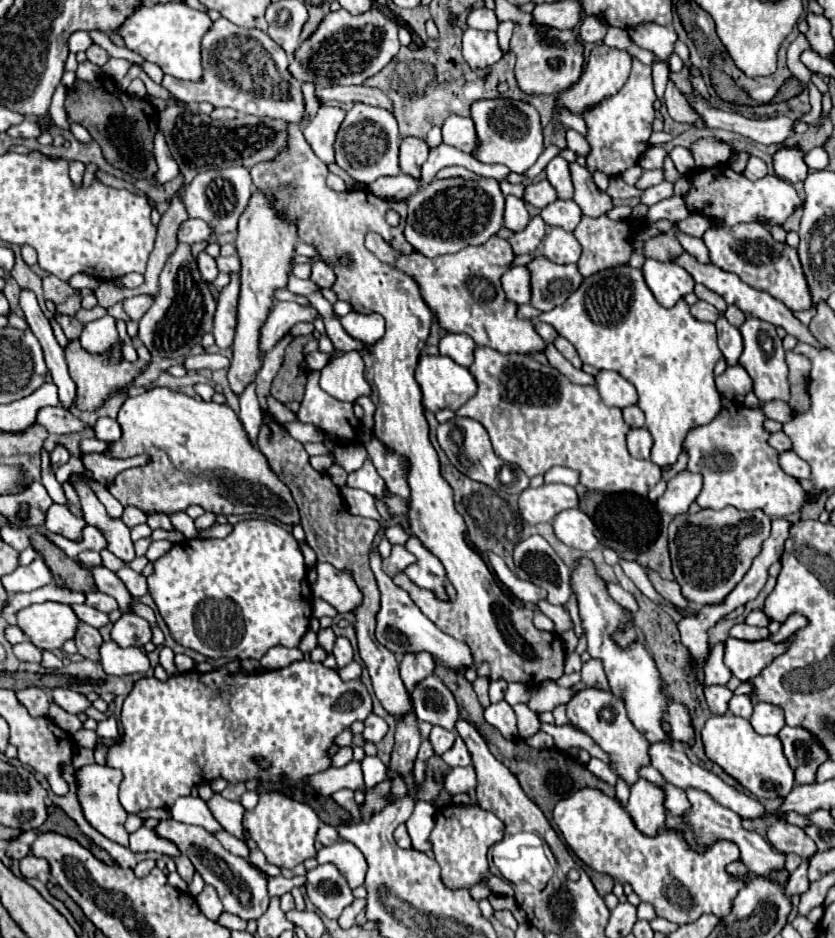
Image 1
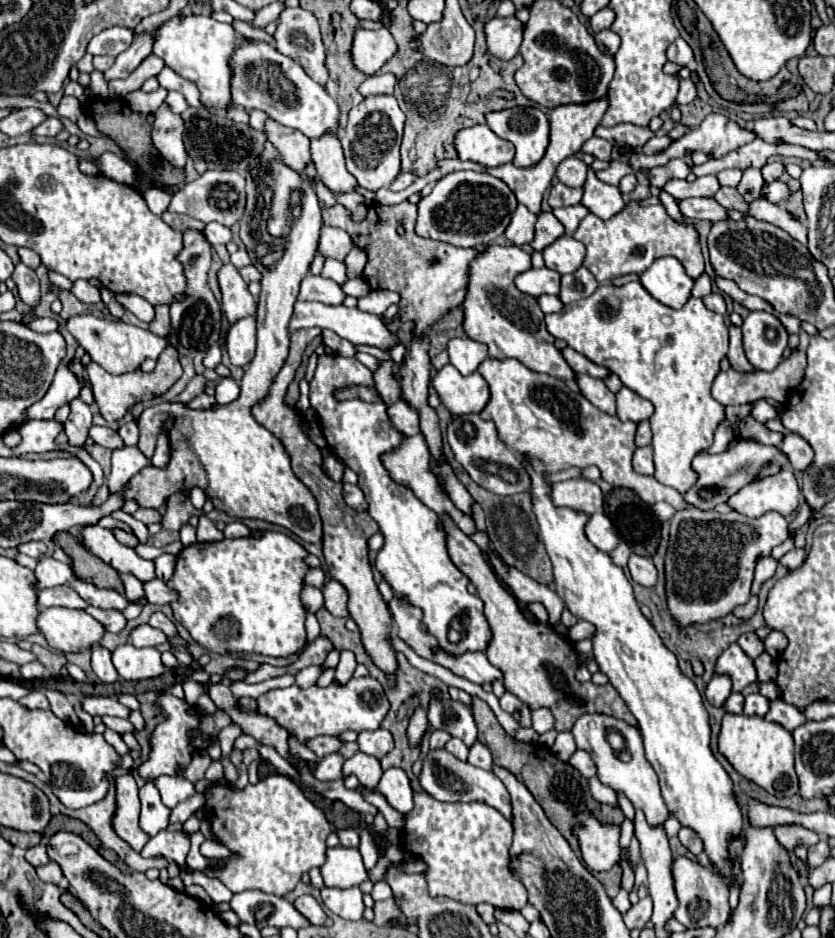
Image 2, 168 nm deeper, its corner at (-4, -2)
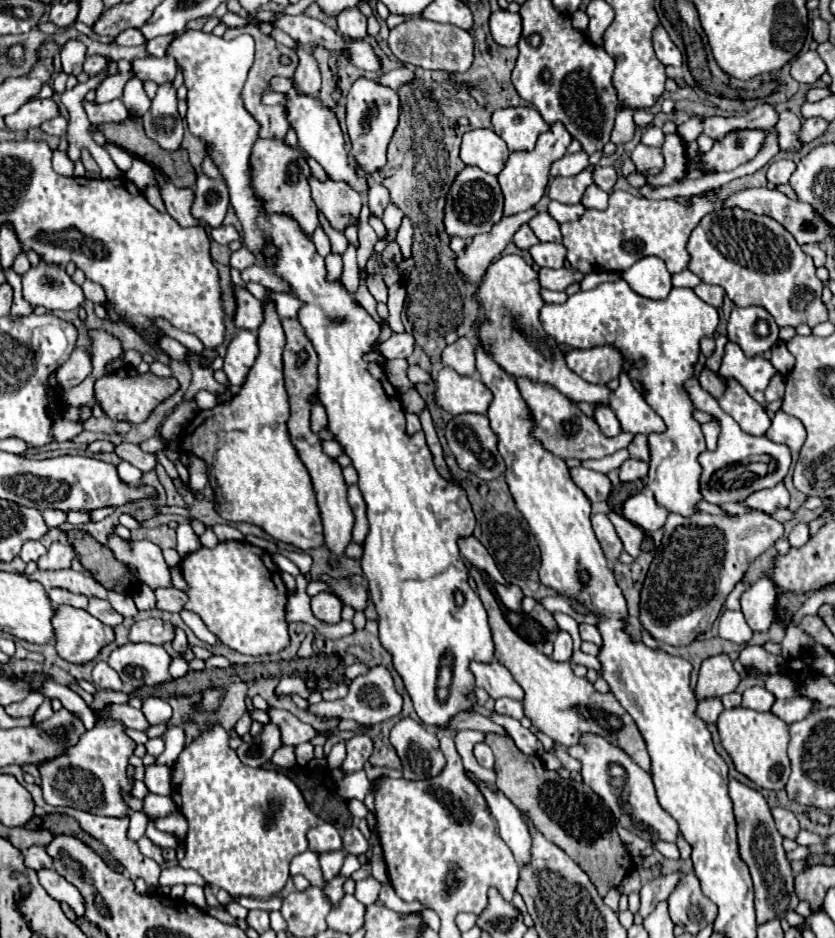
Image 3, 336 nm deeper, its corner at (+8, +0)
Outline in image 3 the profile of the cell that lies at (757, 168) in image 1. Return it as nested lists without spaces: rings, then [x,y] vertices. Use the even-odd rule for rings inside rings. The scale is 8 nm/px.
[[[790,159],[774,161],[774,163],[770,163],[770,169],[768,169],[768,181],[774,185],[784,185],[784,183],[788,183],[794,169],[796,169],[796,163]]]

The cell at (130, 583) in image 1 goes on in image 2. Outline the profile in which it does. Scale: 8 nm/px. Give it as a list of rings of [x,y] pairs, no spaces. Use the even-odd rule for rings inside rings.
[[[152,579],[152,581],[144,581],[144,597],[148,603],[156,603],[156,605],[168,605],[172,601],[176,601],[176,591],[172,591],[170,587],[166,587],[164,581],[160,579]]]

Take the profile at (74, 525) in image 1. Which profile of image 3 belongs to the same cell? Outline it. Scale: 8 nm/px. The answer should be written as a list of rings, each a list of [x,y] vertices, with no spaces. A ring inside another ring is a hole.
[[[110,535],[108,549],[112,549],[116,559],[120,559],[128,567],[132,567],[138,573],[140,581],[150,585],[152,589],[172,587],[170,567],[166,565],[160,547],[156,547],[154,543],[150,543],[150,541],[124,541],[118,535]]]

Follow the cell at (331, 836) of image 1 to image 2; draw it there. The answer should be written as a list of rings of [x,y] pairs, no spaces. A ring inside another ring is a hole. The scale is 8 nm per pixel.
[[[340,829],[336,833],[338,833],[338,839],[340,839],[340,845],[344,845],[344,847],[358,847],[360,837],[358,837],[356,829]]]

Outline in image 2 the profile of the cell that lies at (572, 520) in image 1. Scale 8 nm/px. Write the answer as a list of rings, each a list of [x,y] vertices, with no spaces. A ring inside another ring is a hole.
[[[602,513],[590,515],[588,525],[586,525],[586,537],[588,537],[588,541],[592,541],[592,545],[596,549],[606,551],[606,553],[610,553],[620,541],[618,535],[614,533],[612,521],[606,515],[602,515]]]

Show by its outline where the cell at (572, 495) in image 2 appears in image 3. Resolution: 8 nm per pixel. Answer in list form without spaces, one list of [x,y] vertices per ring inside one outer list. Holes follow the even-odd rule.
[[[574,467],[570,473],[574,483],[588,495],[590,501],[608,501],[612,493],[612,481],[608,475],[586,467]]]

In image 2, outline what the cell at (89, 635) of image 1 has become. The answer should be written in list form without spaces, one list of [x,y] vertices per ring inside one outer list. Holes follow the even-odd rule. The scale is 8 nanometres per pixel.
[[[96,643],[96,645],[92,645],[90,653],[92,653],[92,669],[100,677],[100,681],[114,683],[118,679],[118,673],[110,661],[110,651],[106,647],[102,647],[100,643]]]

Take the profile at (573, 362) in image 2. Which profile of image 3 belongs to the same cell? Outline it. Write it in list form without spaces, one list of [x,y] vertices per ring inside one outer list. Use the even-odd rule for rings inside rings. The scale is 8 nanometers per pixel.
[[[612,345],[574,349],[566,355],[566,363],[582,379],[596,385],[606,385],[622,373],[624,353]]]

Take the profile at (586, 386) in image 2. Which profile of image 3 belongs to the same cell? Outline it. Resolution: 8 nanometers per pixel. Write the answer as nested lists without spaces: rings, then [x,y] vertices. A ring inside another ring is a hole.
[[[594,407],[594,415],[596,415],[596,423],[600,427],[600,431],[608,437],[616,437],[622,433],[622,427],[620,427],[620,421],[616,419],[614,411],[608,409],[608,407]]]

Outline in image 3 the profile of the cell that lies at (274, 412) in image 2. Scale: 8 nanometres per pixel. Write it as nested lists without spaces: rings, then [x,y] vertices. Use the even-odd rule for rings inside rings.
[[[282,319],[282,327],[286,333],[286,349],[284,349],[284,377],[286,377],[286,391],[290,397],[290,421],[288,421],[288,431],[292,437],[292,443],[302,459],[302,463],[308,467],[308,473],[312,477],[314,491],[318,495],[318,507],[322,513],[322,523],[324,523],[324,537],[326,545],[332,551],[332,557],[340,557],[346,549],[346,545],[352,539],[352,525],[354,525],[354,515],[346,499],[346,481],[342,477],[342,467],[324,453],[322,449],[322,439],[318,433],[310,429],[310,407],[312,401],[318,395],[318,355],[308,341],[302,325],[296,319]],[[306,351],[308,357],[302,365],[298,365],[298,353]]]

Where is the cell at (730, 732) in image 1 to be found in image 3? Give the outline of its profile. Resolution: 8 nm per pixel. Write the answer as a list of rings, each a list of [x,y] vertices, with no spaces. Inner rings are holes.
[[[734,707],[724,709],[718,719],[718,731],[724,749],[732,755],[734,765],[740,773],[744,773],[748,779],[752,779],[758,787],[764,789],[784,789],[788,777],[790,777],[790,759],[786,755],[788,747],[788,723],[784,723],[780,717],[760,711],[752,711],[746,707]]]

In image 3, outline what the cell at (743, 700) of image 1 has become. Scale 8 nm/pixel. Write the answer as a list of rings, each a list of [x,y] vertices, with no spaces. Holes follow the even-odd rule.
[[[750,687],[742,693],[742,705],[748,707],[748,709],[754,709],[754,711],[770,711],[772,709],[772,703],[776,701],[776,697],[766,689],[766,687]]]

